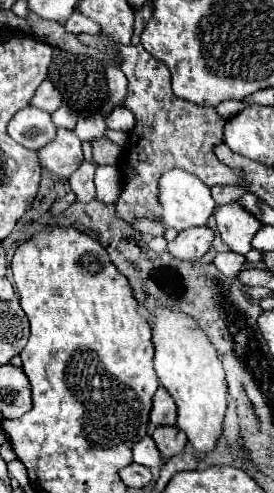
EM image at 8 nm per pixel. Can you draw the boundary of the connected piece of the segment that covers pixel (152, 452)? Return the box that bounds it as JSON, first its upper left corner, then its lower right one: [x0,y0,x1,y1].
[133,436,163,468]

